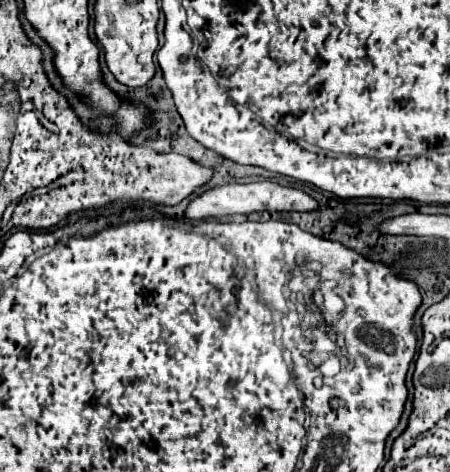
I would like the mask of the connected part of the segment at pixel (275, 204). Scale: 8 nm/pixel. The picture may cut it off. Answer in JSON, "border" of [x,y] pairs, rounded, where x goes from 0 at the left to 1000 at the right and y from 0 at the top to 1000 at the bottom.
{"border":[[[582,381],[582,386],[564,386],[564,390],[502,390],[489,398],[458,403],[418,432],[413,458],[422,466],[462,466],[462,462],[502,458],[502,453],[556,453],[556,449],[582,449],[582,445],[600,445],[600,449],[649,449],[649,445],[653,449],[702,449],[707,428],[671,403]]]}

